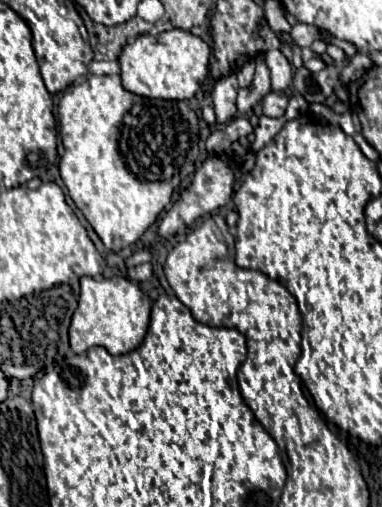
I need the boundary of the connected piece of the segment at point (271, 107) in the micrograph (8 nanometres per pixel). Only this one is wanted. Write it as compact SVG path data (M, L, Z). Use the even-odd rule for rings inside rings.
M269 92L265 98L263 98L263 114L265 116L271 116L271 118L281 118L285 114L285 108L287 108L287 94L281 94L281 92Z

